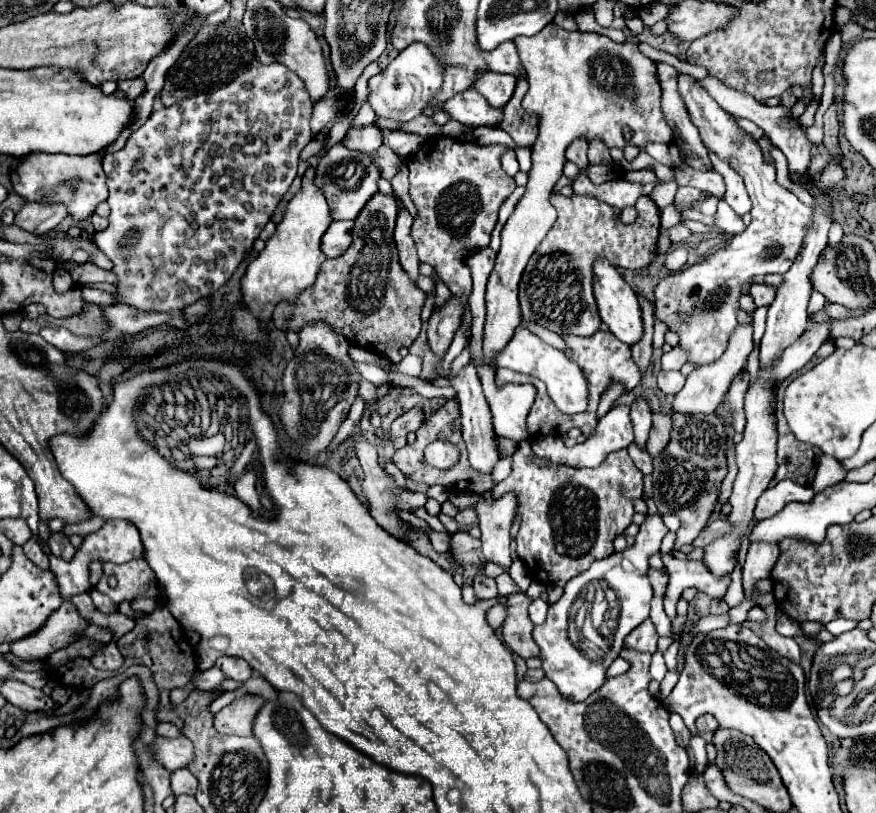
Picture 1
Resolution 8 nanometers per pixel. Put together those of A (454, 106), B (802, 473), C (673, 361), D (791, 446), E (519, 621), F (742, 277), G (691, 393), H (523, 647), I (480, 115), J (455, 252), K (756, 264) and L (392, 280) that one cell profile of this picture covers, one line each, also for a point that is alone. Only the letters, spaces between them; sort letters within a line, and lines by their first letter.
A I
B D
C
E H
F K
G
J
L

